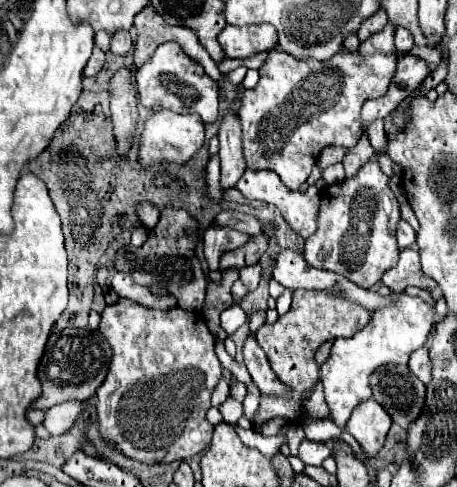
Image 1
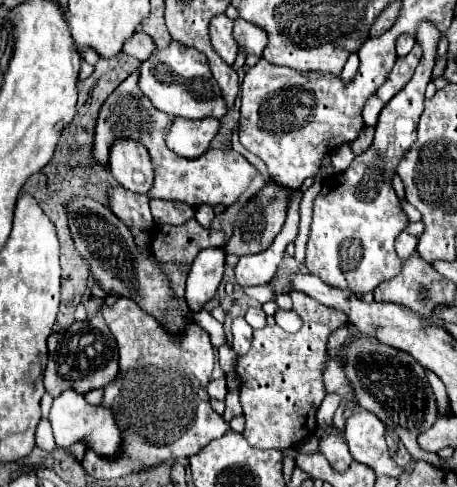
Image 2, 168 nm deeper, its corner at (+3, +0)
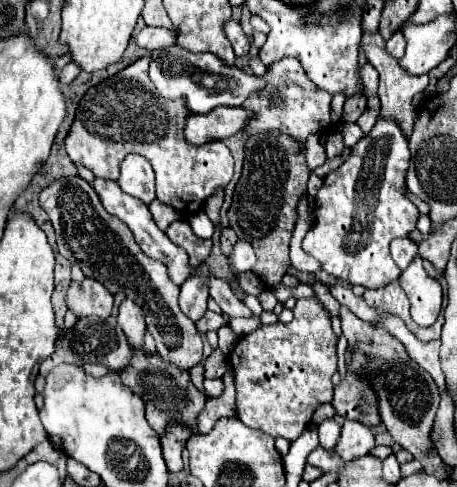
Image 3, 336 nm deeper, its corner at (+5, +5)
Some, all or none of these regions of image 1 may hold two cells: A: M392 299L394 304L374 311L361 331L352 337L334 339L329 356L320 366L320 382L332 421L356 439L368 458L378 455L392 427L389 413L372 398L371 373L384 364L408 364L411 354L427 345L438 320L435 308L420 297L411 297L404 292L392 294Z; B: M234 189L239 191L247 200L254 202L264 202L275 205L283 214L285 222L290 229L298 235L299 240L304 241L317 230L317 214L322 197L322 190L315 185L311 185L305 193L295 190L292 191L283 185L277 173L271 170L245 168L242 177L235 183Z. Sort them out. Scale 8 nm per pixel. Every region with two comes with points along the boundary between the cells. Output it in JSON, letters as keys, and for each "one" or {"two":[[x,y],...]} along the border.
{"A":{"two":[[372,398],[368,398],[358,404],[351,411],[345,428]]},"B":"one"}

